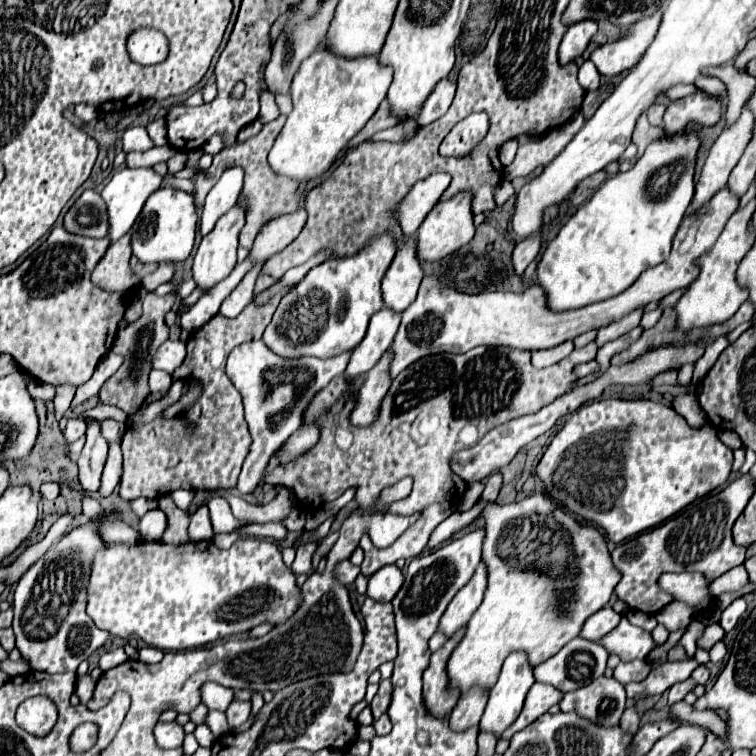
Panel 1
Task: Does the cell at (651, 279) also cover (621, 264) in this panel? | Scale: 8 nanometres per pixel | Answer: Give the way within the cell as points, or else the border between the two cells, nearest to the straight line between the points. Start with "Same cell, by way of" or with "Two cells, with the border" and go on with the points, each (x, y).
Two cells, with the border (558, 312), (584, 308), (584, 306), (617, 296), (630, 288), (632, 284), (636, 283), (642, 272), (668, 259), (676, 232), (679, 230), (685, 217)

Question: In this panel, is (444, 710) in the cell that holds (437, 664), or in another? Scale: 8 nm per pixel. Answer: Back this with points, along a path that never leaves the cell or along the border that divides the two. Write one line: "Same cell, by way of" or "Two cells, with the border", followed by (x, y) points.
Same cell, by way of (435, 687)

